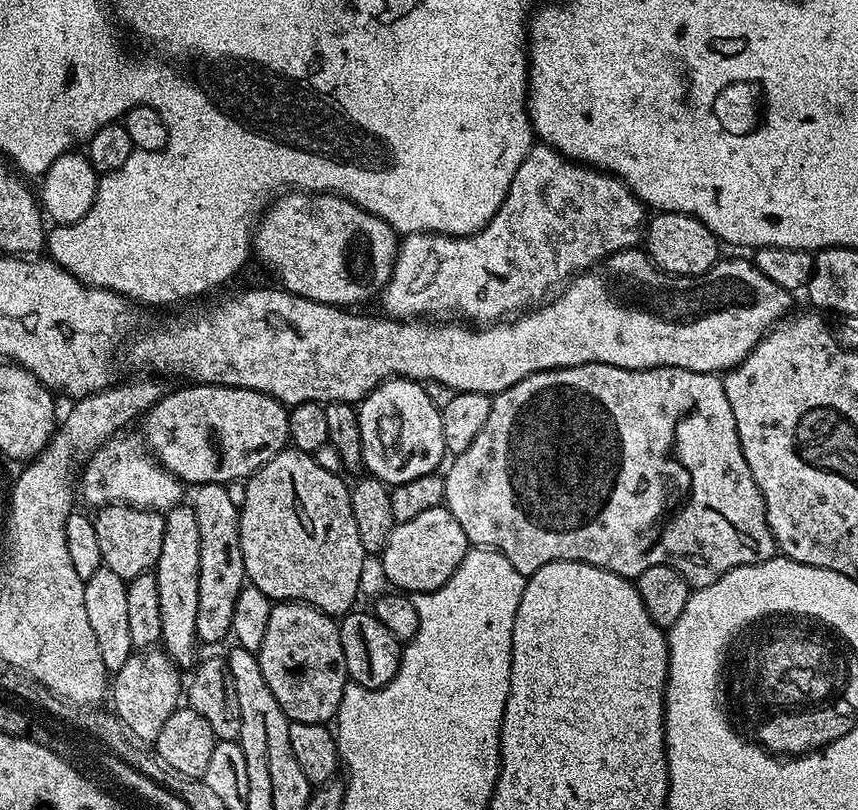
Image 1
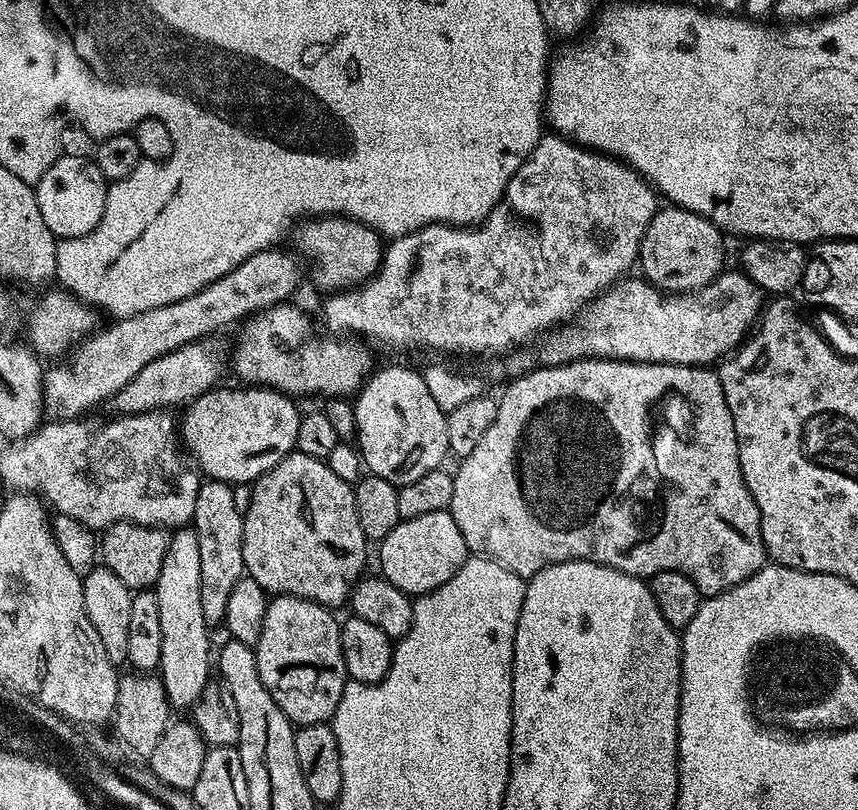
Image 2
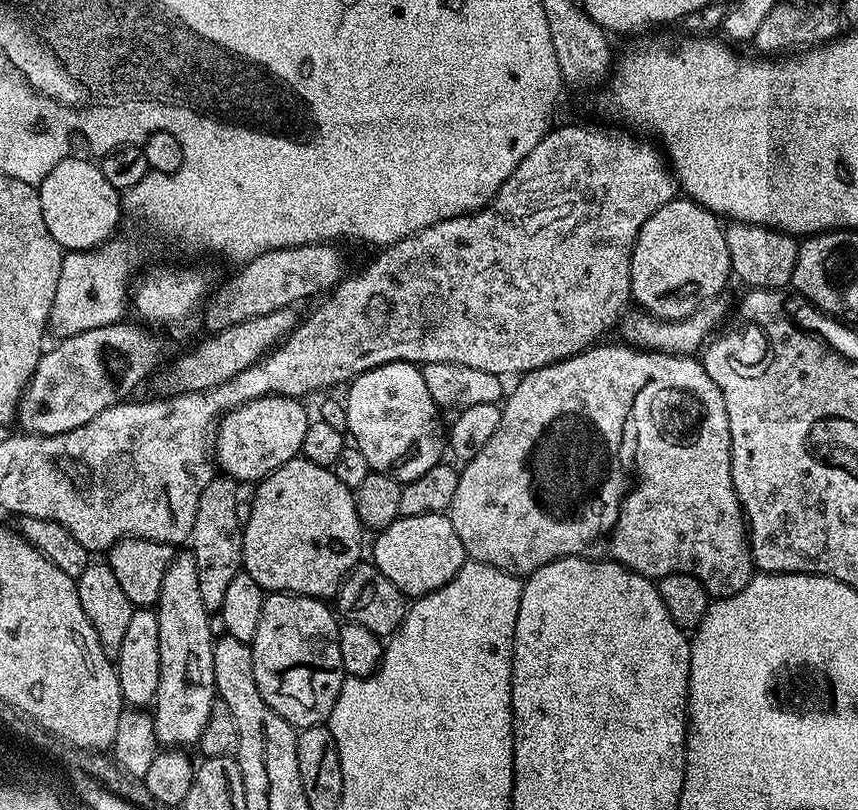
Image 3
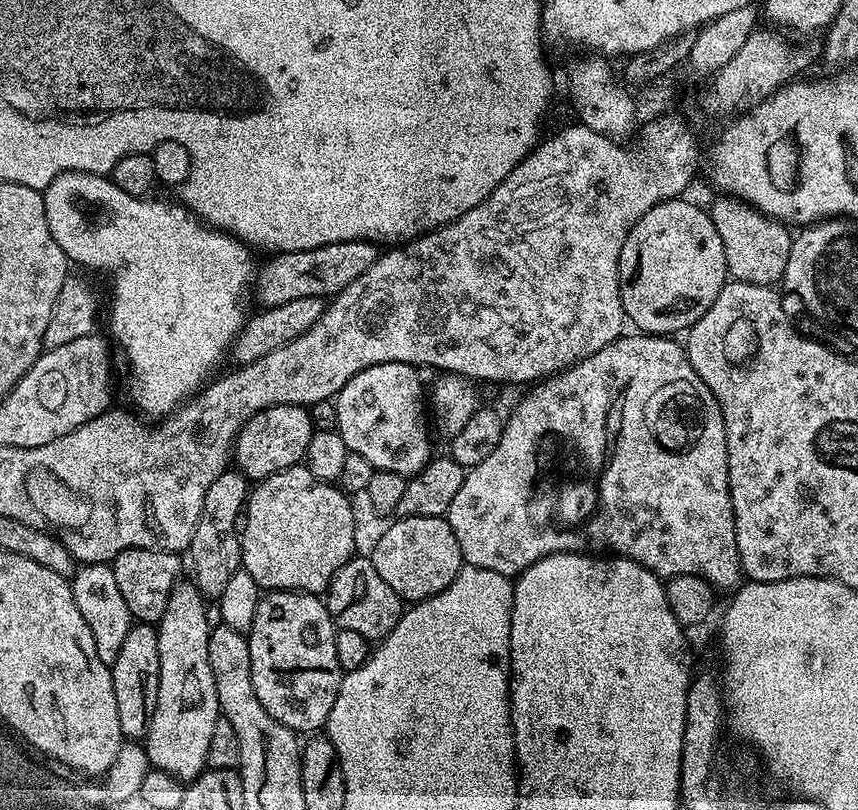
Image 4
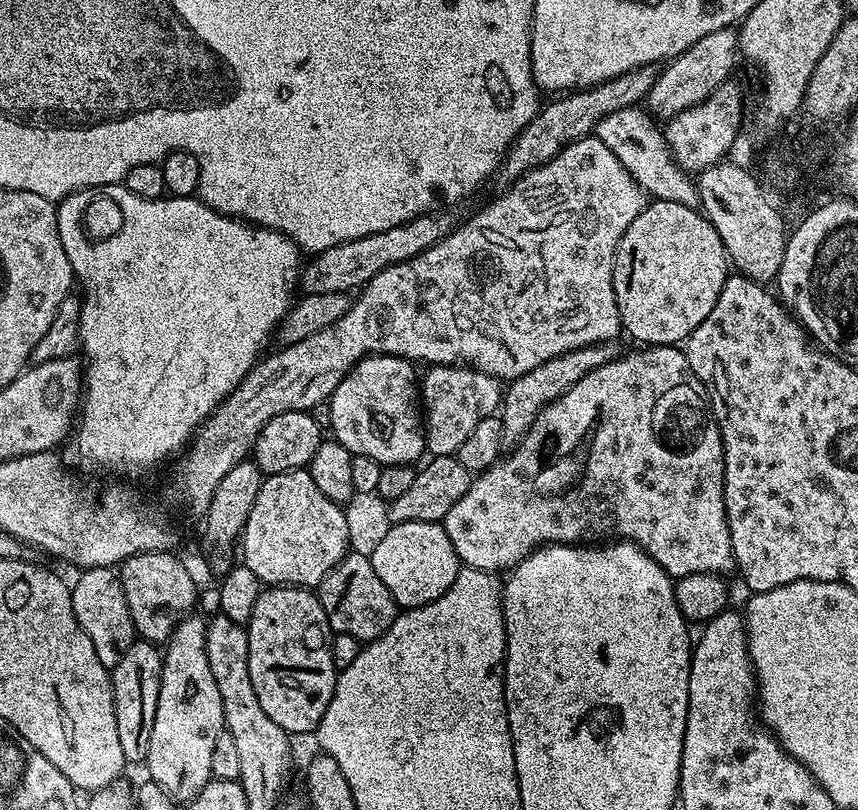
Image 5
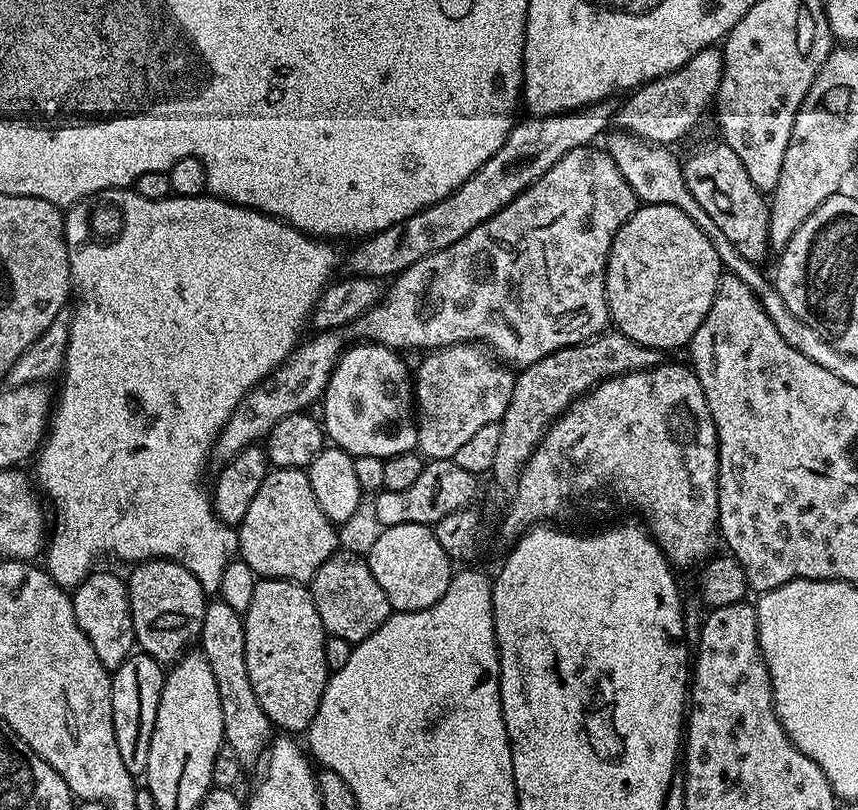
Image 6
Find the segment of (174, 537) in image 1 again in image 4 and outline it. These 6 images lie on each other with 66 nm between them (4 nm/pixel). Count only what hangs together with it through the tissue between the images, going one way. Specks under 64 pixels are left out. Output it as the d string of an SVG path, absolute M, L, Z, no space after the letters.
M177 583L176 589L170 594L170 602L166 602L166 614L162 616L156 628L160 663L158 702L154 706L154 718L150 718L150 726L142 747L148 753L148 763L153 769L169 772L181 782L191 782L205 771L210 737L214 734L214 726L222 719L222 713L218 702L218 690L214 690L214 674L208 653L210 623L208 624L208 608L204 605L207 604L206 598L195 583L184 583Z

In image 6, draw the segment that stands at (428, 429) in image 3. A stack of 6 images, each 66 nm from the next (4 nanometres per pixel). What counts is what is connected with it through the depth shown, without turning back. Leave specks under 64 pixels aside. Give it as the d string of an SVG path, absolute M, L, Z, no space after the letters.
M356 342L345 347L340 360L330 374L330 382L322 397L324 419L322 427L333 445L353 456L397 456L416 448L416 418L414 415L414 384L410 371L399 351L384 344Z

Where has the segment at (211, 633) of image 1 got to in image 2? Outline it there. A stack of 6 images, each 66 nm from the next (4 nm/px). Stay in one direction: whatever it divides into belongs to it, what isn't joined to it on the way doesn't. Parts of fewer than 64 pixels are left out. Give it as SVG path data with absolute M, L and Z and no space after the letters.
M205 479L198 490L198 502L194 502L194 514L191 527L198 534L198 551L202 557L202 618L210 626L220 626L224 623L226 605L234 586L245 576L244 559L242 558L242 542L244 541L244 513L241 505L236 505L233 485L222 480Z

